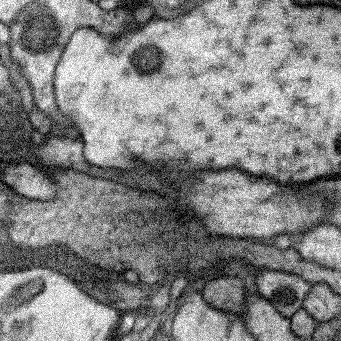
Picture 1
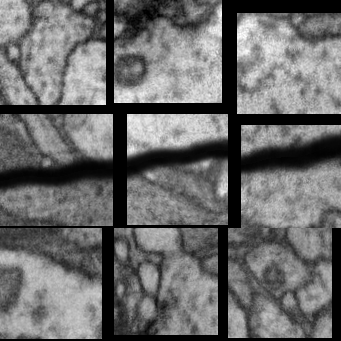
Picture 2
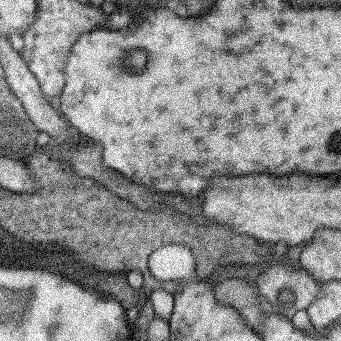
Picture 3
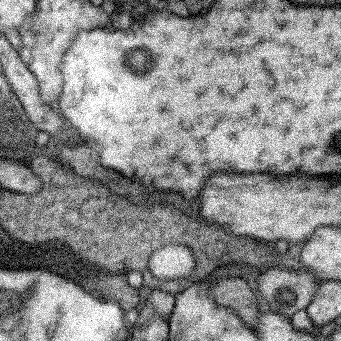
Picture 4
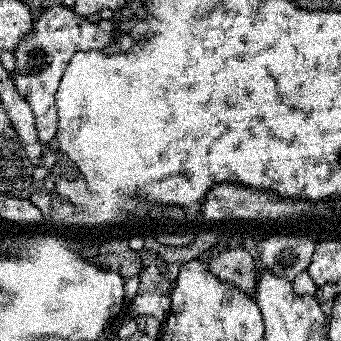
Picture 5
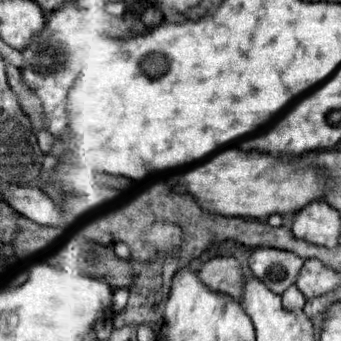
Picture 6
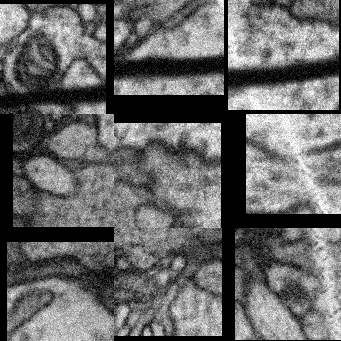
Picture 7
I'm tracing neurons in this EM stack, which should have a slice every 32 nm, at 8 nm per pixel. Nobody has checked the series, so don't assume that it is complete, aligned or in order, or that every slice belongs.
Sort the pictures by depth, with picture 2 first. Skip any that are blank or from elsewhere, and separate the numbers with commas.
2, 3, 4, 5, 6, 1, 7

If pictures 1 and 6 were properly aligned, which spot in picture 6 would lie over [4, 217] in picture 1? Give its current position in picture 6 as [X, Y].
[15, 244]

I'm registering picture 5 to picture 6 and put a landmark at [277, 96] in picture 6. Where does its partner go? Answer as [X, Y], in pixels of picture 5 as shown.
[271, 100]

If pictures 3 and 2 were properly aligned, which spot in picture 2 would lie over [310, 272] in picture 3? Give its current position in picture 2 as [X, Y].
[297, 248]

